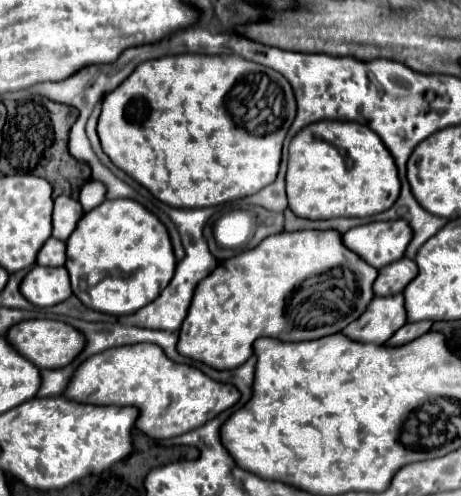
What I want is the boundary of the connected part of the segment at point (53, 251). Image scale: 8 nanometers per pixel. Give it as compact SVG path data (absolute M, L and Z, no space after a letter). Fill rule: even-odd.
M50 237L42 245L36 263L38 265L44 265L44 267L62 267L64 261L66 261L66 243Z

